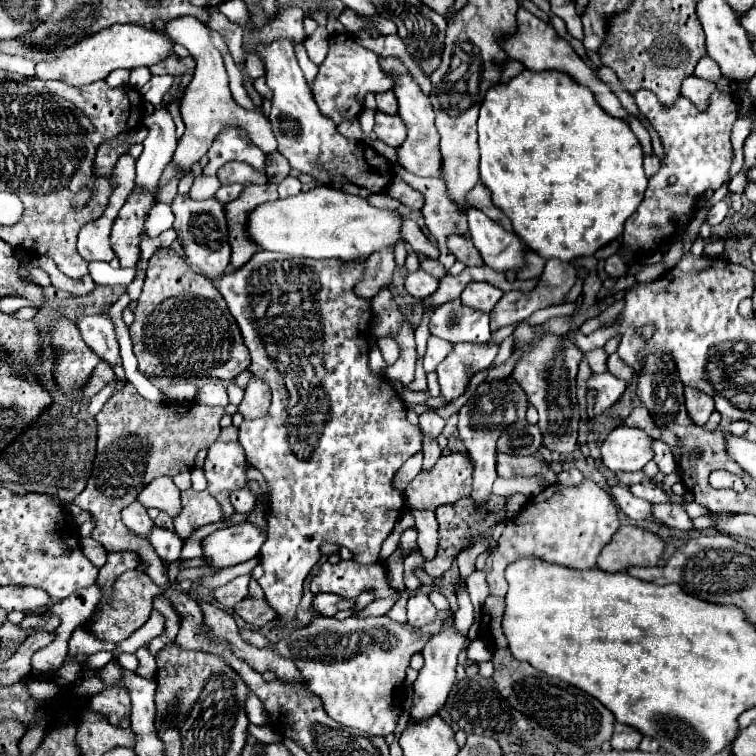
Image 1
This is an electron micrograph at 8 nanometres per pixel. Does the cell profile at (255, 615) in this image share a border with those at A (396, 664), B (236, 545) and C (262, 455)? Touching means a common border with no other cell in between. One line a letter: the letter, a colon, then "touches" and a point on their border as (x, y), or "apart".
A: touches (252, 627)
B: apart
C: touches (267, 601)

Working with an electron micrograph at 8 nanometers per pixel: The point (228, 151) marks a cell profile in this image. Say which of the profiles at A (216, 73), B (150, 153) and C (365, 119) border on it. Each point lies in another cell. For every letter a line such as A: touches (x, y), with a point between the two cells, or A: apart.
A: touches (246, 136)
B: apart
C: apart

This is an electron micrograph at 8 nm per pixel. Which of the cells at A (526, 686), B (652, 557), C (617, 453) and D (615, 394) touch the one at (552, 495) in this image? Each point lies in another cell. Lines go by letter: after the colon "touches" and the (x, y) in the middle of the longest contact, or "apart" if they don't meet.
A: touches (497, 596)
B: touches (606, 544)
C: apart
D: apart

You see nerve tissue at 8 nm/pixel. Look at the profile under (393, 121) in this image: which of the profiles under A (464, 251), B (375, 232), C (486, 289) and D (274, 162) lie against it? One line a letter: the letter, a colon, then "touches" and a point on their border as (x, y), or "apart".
A: apart
B: apart
C: apart
D: apart

